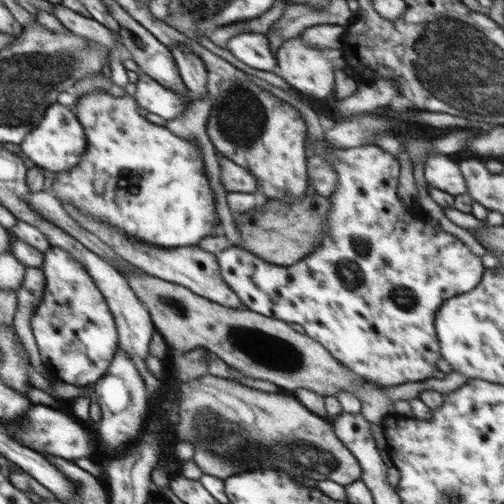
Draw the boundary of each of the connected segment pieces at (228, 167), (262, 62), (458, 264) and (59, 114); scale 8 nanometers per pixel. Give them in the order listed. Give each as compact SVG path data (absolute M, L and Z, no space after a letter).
M218 154L220 165L220 180L227 192L242 192L258 195L258 185L255 176L245 168L238 166L235 162Z
M247 30L227 39L226 48L246 66L266 72L277 71L277 61L270 51L266 33Z
M375 144L349 149L336 149L331 152L331 165L339 181L336 183L336 190L331 195L332 208L330 208L325 220L325 229L323 230L323 237L319 247L290 266L278 267L262 258L257 258L251 251L233 246L216 254L223 279L235 294L242 299L245 308L264 316L282 320L282 322L300 324L306 331L307 336L320 343L334 358L337 358L343 365L366 381L386 388L387 386L396 386L405 382L420 382L427 378L432 378L432 374L437 370L436 362L441 357L441 348L435 330L435 313L438 312L445 300L470 292L477 286L485 271L482 259L480 259L481 256L472 253L462 240L451 233L432 227L426 220L419 221L410 210L404 207L400 196L398 196L400 163L398 163L398 159L393 154L382 150Z
M59 103L46 109L40 124L20 144L24 154L38 167L56 173L73 169L81 161L86 145L86 133L74 111Z

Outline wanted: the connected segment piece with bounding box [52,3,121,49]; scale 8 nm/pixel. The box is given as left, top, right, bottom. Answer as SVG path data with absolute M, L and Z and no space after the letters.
M56 3L55 7L53 8L52 14L60 20L60 22L65 26L66 30L73 32L81 37L86 37L87 39L93 40L95 43L100 43L104 47L111 49L117 45L117 40L121 42L120 38L116 38L112 31L109 28L106 28L103 24L100 24L97 20L92 18L86 18L65 6L62 6L62 3Z

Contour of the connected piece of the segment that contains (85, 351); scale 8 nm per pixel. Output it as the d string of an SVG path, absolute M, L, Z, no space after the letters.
M51 246L43 267L45 291L31 318L41 360L55 380L79 387L95 383L110 366L119 348L117 326L100 289L89 272L69 252Z

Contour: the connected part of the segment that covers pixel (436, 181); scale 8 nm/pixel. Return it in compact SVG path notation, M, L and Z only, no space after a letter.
M430 151L425 158L424 176L430 187L451 196L468 194L468 188L458 163L445 154Z

